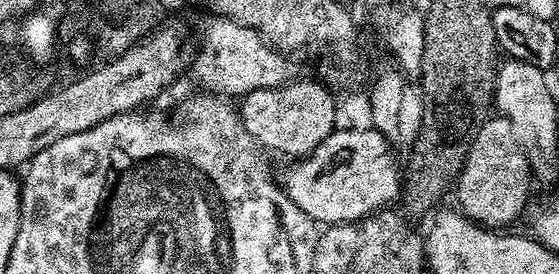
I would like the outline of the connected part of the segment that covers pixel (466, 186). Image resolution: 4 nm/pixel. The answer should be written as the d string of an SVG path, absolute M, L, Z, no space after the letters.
M500 117L488 118L479 131L475 133L474 141L470 145L469 152L466 153L466 161L455 182L458 203L456 206L461 214L489 229L508 228L505 226L512 219L526 214L525 206L529 203L529 183L531 184L529 163L525 159L525 151L519 149L519 141L515 141L515 133L511 133L511 121Z

